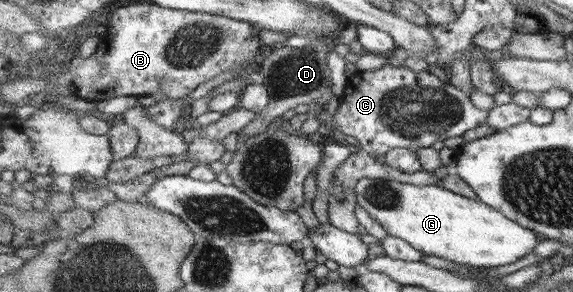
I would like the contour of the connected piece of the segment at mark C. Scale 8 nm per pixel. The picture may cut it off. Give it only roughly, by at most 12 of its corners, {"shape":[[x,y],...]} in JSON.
{"shape":[[429,71],[350,77],[335,129],[371,156],[487,123]]}

